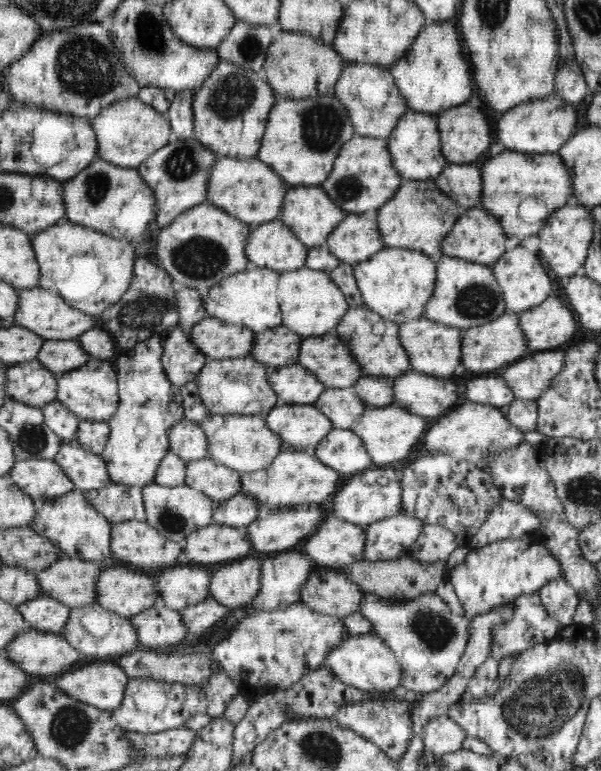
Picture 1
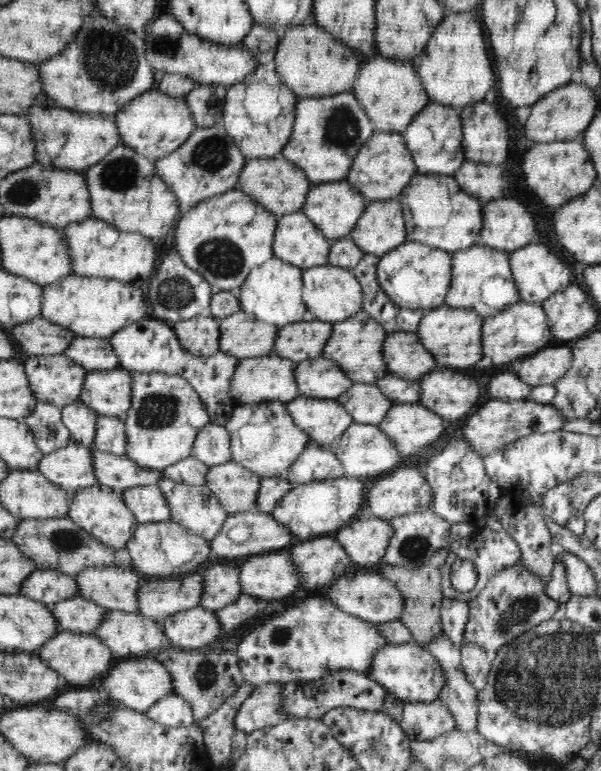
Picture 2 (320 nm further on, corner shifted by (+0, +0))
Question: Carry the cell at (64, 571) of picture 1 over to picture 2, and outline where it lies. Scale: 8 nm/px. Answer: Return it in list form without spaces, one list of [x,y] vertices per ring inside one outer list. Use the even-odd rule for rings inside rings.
[[[91,567],[75,576],[78,596],[108,611],[138,613],[138,572],[122,568]]]

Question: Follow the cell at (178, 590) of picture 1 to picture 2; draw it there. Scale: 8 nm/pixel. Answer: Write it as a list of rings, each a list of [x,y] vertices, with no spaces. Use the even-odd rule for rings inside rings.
[[[209,566],[203,574],[205,592],[200,599],[200,605],[211,611],[220,610],[238,601],[243,594],[242,586],[238,582],[238,568],[228,566]]]

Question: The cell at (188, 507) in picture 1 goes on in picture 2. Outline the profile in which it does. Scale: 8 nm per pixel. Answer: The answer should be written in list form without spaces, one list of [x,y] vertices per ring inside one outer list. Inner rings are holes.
[[[162,476],[157,485],[162,489],[164,498],[168,501],[168,505],[170,505],[172,522],[184,526],[194,535],[200,536],[208,542],[218,536],[229,514],[222,508],[218,497],[208,488],[207,484],[190,486],[184,483],[174,482],[168,477]]]

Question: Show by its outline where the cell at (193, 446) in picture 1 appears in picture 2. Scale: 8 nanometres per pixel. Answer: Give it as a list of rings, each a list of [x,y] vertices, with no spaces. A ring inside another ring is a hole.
[[[208,423],[200,429],[194,440],[192,455],[213,467],[231,461],[230,433],[225,426]]]

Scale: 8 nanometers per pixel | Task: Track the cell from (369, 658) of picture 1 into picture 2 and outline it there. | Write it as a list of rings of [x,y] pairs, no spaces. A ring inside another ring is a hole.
[[[412,640],[406,644],[387,643],[378,651],[370,668],[373,680],[405,703],[428,703],[439,700],[440,692],[446,682],[445,670],[426,647]]]

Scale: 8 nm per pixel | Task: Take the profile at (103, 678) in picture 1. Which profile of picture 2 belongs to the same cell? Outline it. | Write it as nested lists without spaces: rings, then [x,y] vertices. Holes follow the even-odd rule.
[[[151,656],[144,658],[133,658],[128,662],[122,662],[112,668],[106,676],[103,676],[100,691],[105,697],[118,701],[122,706],[136,709],[141,713],[147,710],[168,694],[173,694],[172,677],[170,672]]]

